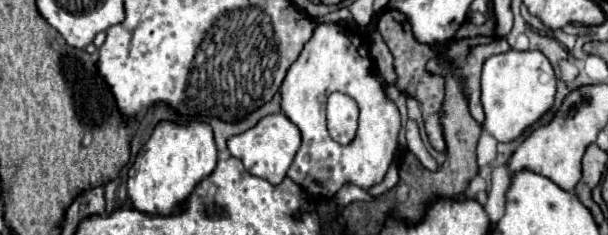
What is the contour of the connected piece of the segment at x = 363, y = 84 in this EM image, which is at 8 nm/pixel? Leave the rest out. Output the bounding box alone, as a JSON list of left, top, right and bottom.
[280,24,400,200]

